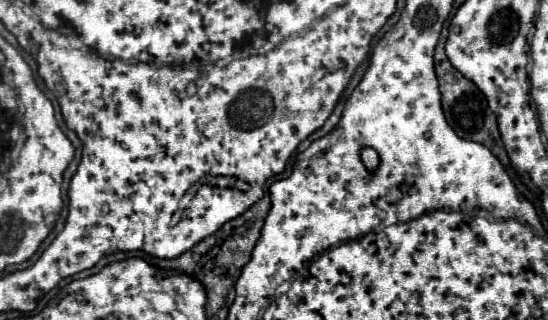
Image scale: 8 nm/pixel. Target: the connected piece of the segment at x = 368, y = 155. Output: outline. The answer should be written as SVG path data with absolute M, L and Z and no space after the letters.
M369 147L363 149L361 159L363 159L363 163L365 163L365 167L367 167L369 173L373 173L373 171L379 167L379 155L377 155L373 149L369 149Z

